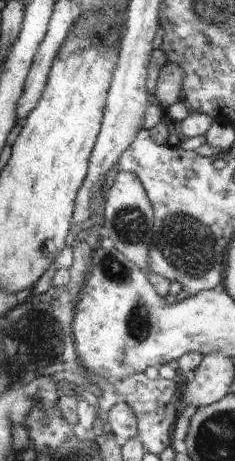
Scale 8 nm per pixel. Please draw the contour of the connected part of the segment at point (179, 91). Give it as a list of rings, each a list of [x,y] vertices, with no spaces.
[[[167,63],[161,69],[161,77],[155,87],[153,103],[163,107],[163,111],[165,111],[173,103],[181,103],[181,101],[183,101],[183,71],[177,65]]]

